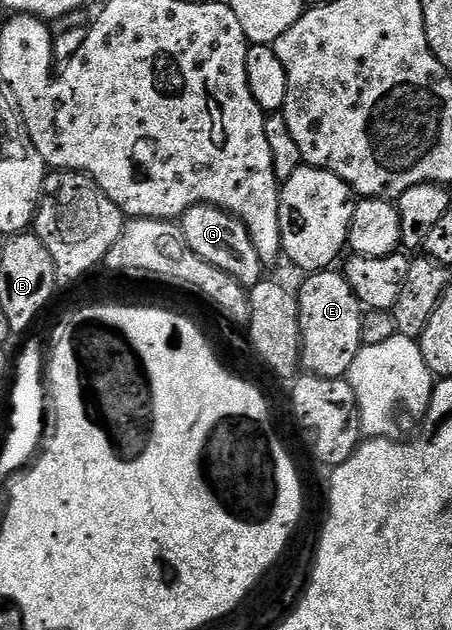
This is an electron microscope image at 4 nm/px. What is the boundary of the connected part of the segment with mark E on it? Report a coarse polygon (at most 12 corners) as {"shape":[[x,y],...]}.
{"shape":[[343,271],[303,277],[300,363],[347,377],[365,309]]}

